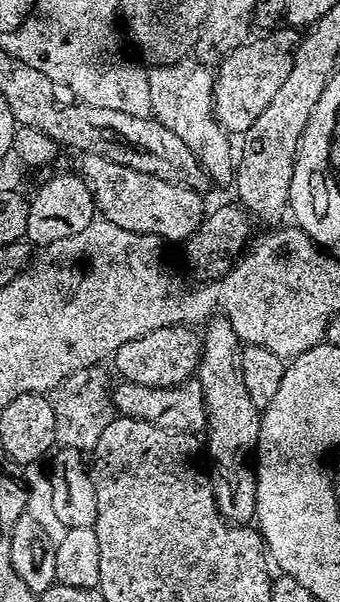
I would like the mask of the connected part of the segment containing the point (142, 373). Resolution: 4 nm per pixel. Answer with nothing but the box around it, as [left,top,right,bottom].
[111,326,202,387]

